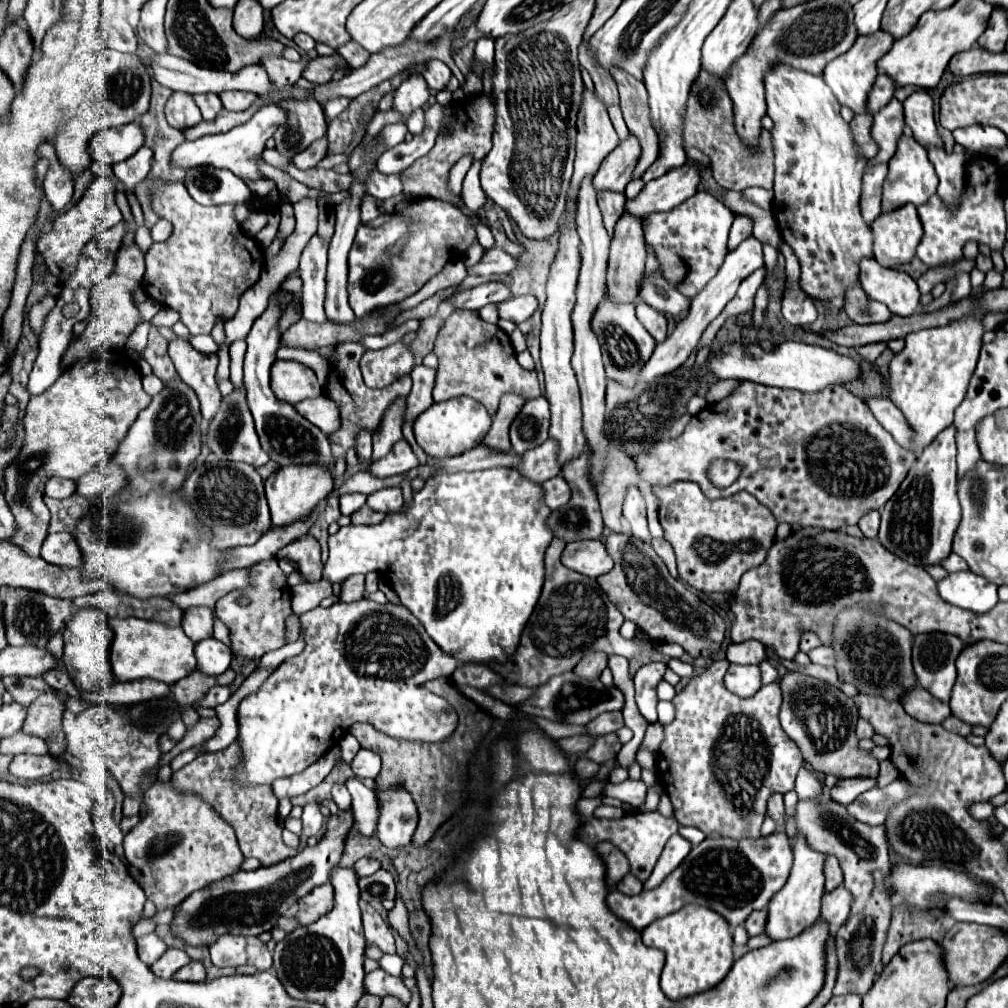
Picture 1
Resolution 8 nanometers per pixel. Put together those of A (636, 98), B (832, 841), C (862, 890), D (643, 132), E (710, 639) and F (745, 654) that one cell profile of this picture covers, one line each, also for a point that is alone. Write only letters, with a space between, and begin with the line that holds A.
A D
B C
E
F

